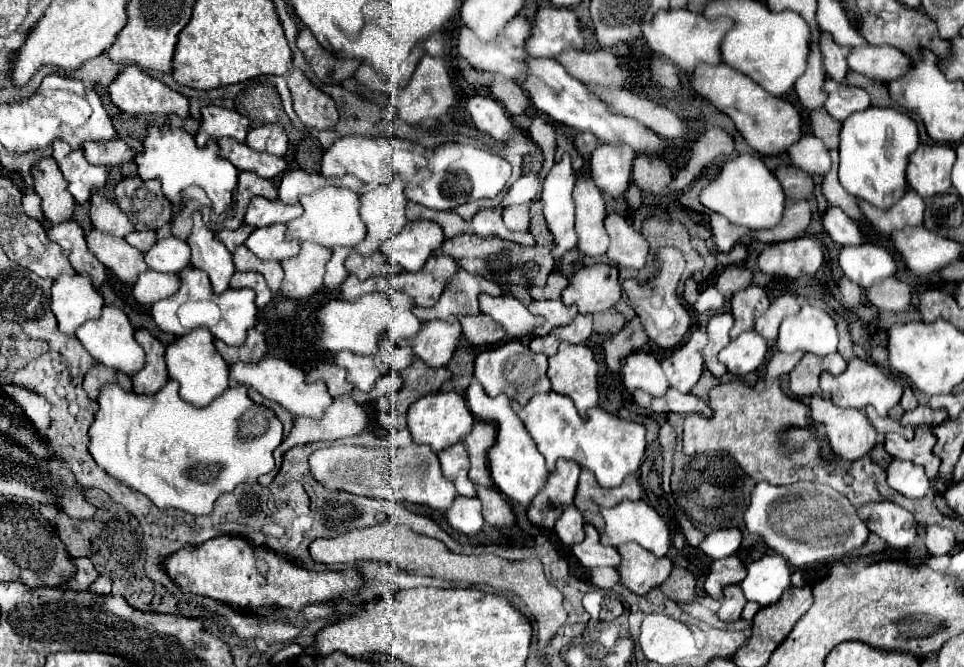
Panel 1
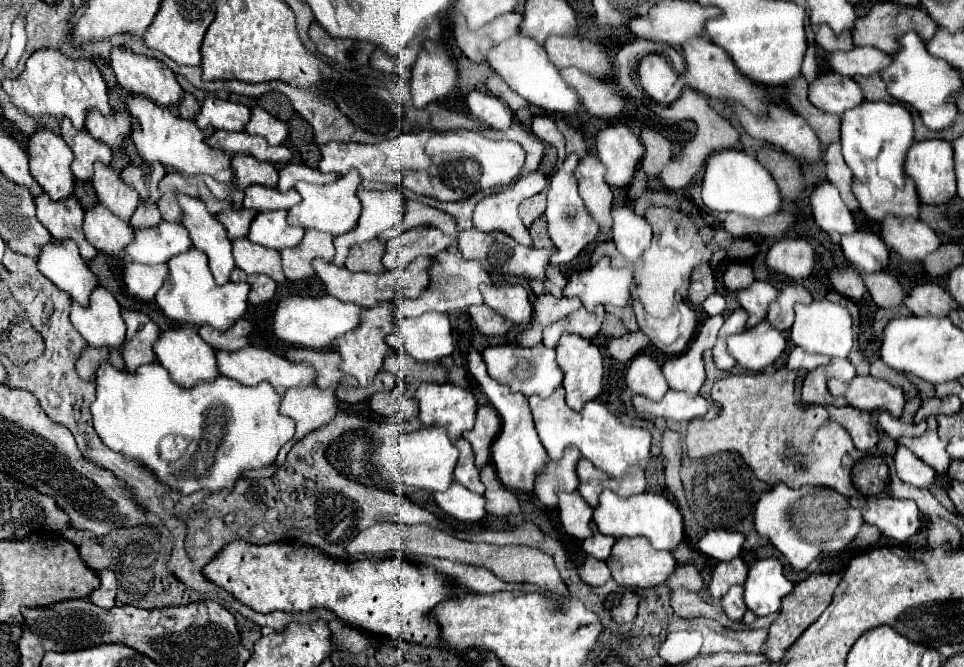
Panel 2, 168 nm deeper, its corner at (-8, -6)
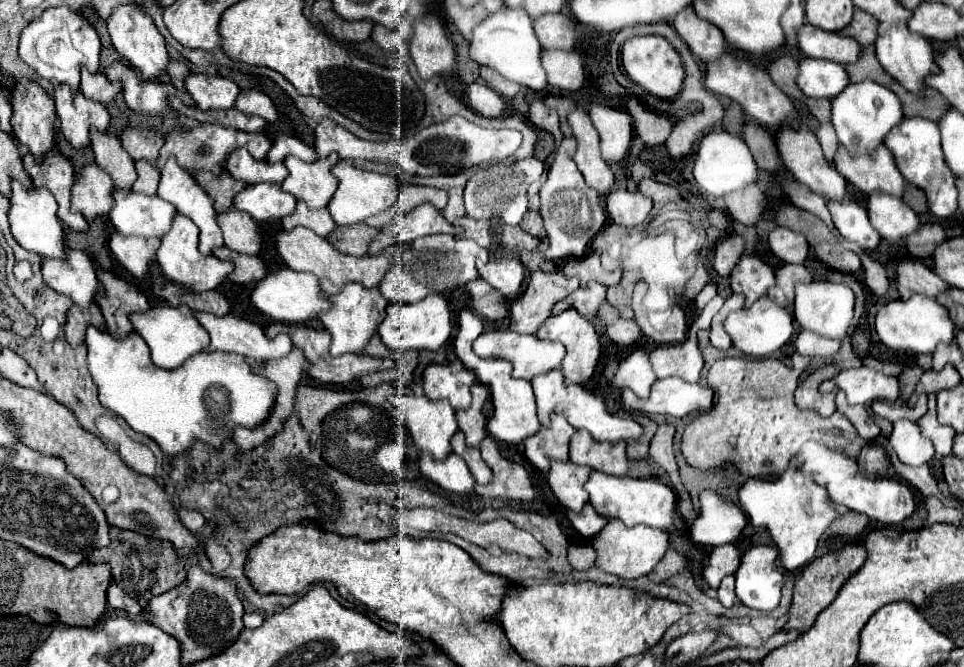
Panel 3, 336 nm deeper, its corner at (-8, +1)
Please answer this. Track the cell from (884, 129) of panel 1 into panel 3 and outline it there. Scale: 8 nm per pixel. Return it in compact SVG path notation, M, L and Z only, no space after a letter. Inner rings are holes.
M861 81L861 83L851 83L847 89L843 89L833 101L831 109L831 123L837 131L839 143L849 149L853 155L863 155L863 153L873 153L877 145L883 145L887 133L903 121L903 107L899 97L885 89L883 85L877 85L875 81Z

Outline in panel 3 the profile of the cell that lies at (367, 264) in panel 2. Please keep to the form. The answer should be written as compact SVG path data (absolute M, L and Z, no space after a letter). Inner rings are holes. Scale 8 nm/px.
M365 223L353 227L335 227L333 235L327 237L327 241L345 255L367 257L367 247L377 237L377 233L379 233L377 229Z

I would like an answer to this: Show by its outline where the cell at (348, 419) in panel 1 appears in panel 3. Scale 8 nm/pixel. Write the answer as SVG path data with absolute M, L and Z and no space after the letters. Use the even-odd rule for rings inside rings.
M295 347L281 361L265 361L263 363L263 373L279 389L275 409L269 415L269 419L265 421L265 429L263 429L265 435L273 437L275 433L281 433L287 417L291 417L295 413L293 395L297 397L297 385L301 385L307 369L309 369L309 361L303 357L303 351L299 347Z

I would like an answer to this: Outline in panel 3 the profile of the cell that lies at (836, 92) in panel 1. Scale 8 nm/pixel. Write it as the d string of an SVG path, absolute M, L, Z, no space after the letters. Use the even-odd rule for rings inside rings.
M807 57L799 63L797 85L807 97L833 99L845 85L849 85L849 75L839 63Z

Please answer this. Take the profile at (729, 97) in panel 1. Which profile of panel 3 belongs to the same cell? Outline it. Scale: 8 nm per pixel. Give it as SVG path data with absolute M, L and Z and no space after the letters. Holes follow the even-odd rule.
M687 7L685 11L681 11L675 21L673 27L677 29L677 33L681 35L681 39L689 45L691 53L703 61L705 65L709 61L717 61L723 53L723 33L721 29L717 29L715 25L711 25L709 21L703 21L695 15L693 7Z

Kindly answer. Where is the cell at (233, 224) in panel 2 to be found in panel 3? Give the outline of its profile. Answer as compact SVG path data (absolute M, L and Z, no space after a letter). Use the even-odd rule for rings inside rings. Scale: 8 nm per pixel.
M197 173L195 179L213 199L217 213L229 211L233 207L233 197L239 193L241 187L245 187L245 183L235 181L233 177L229 177L229 173L223 173L221 177L215 177L213 173Z

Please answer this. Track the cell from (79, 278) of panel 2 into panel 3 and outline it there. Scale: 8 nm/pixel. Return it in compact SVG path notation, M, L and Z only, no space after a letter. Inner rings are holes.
M13 181L13 195L9 201L9 223L11 223L11 233L15 237L15 241L27 249L33 251L41 257L53 257L53 259L61 259L65 257L65 247L67 247L67 239L65 239L65 229L61 225L61 221L57 219L57 203L55 199L47 193L47 189L29 189L25 191L17 181Z

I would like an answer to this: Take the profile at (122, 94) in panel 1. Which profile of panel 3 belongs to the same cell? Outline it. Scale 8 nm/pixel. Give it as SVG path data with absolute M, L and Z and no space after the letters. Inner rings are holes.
M133 5L117 7L107 23L107 29L111 35L113 47L117 49L121 59L125 59L125 63L129 67L133 67L143 79L157 79L161 73L165 73L165 69L169 65L165 39L153 25L151 17L147 17L139 7L133 7Z

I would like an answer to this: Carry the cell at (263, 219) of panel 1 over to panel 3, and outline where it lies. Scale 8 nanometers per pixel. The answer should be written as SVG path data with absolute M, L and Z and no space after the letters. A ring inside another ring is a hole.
M237 149L231 153L227 169L233 179L243 181L245 185L257 185L257 183L281 185L281 181L285 181L285 177L289 175L283 163L273 165L269 161L257 161L245 149Z

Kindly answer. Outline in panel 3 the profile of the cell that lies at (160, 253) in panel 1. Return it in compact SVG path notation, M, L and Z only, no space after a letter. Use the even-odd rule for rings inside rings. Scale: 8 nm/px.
M115 189L113 199L115 205L109 217L115 229L125 237L137 235L161 239L165 233L169 233L173 217L177 215L177 209L157 195L147 197L133 191L125 195L125 191Z

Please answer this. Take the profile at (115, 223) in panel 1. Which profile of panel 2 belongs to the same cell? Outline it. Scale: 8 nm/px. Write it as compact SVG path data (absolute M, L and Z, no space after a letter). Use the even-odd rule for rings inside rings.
M95 162L91 182L97 190L97 198L101 200L101 204L105 204L105 208L113 210L113 214L121 216L123 220L131 220L139 204L139 194L131 184L123 182L121 174L115 168L103 162Z

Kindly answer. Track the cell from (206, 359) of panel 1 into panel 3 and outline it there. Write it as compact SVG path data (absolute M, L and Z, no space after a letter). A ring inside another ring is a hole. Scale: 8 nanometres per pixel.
M187 305L181 307L153 307L147 313L133 315L135 331L147 341L151 349L151 359L157 367L163 369L177 369L195 353L201 353L209 347L209 335L189 311Z

